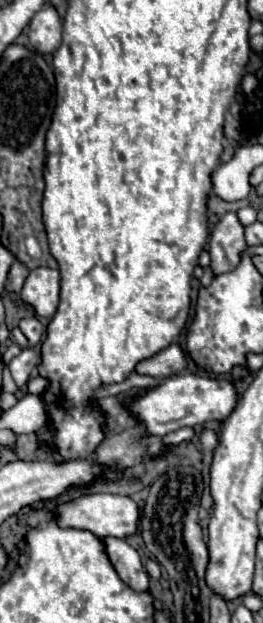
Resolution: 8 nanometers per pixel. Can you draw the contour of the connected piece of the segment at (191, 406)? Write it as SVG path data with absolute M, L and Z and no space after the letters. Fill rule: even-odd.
M179 374L163 380L145 396L133 398L129 410L147 426L147 432L153 436L165 436L185 426L197 426L209 420L225 420L235 410L237 400L237 388L229 380L199 374Z

